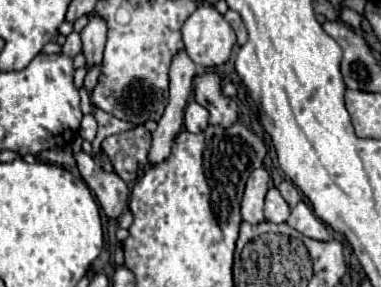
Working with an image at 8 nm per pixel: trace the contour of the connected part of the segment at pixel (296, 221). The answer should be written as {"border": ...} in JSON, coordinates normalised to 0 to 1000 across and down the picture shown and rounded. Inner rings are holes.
{"border":[[[787,700],[787,707],[766,728],[766,742],[761,742],[761,756],[756,756],[751,777],[756,777],[766,798],[787,805],[798,826],[814,826],[814,833],[829,833],[829,840],[861,840],[861,833],[866,833],[861,791],[803,721],[798,700]]]}

